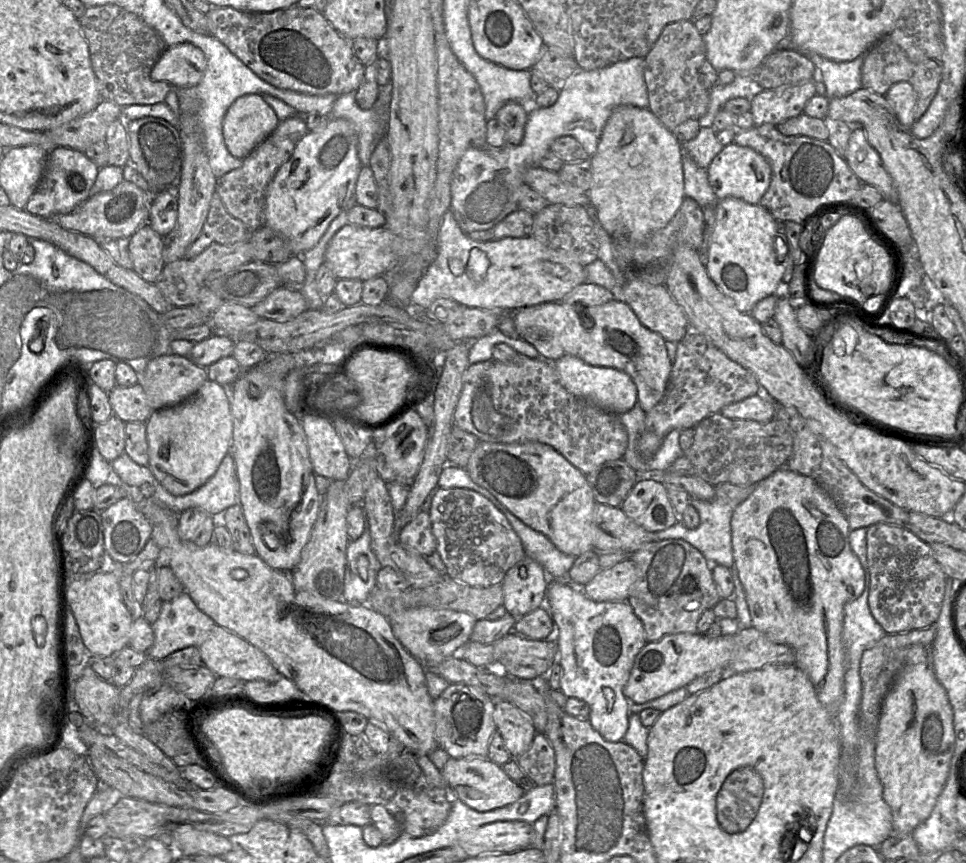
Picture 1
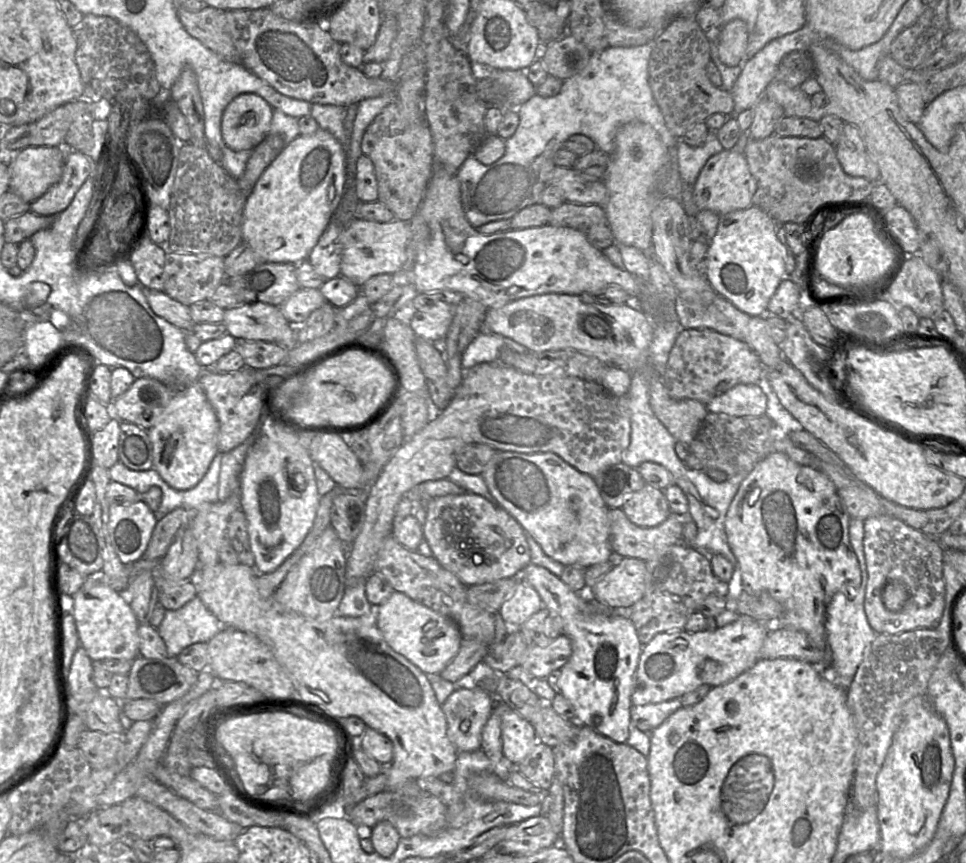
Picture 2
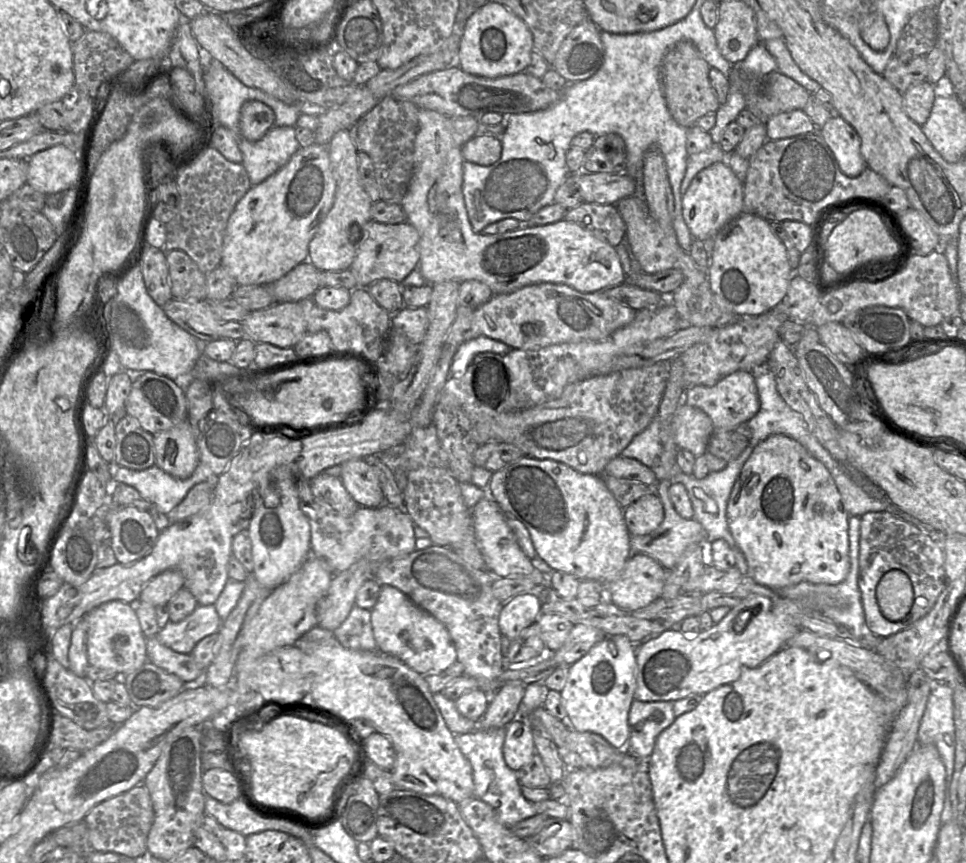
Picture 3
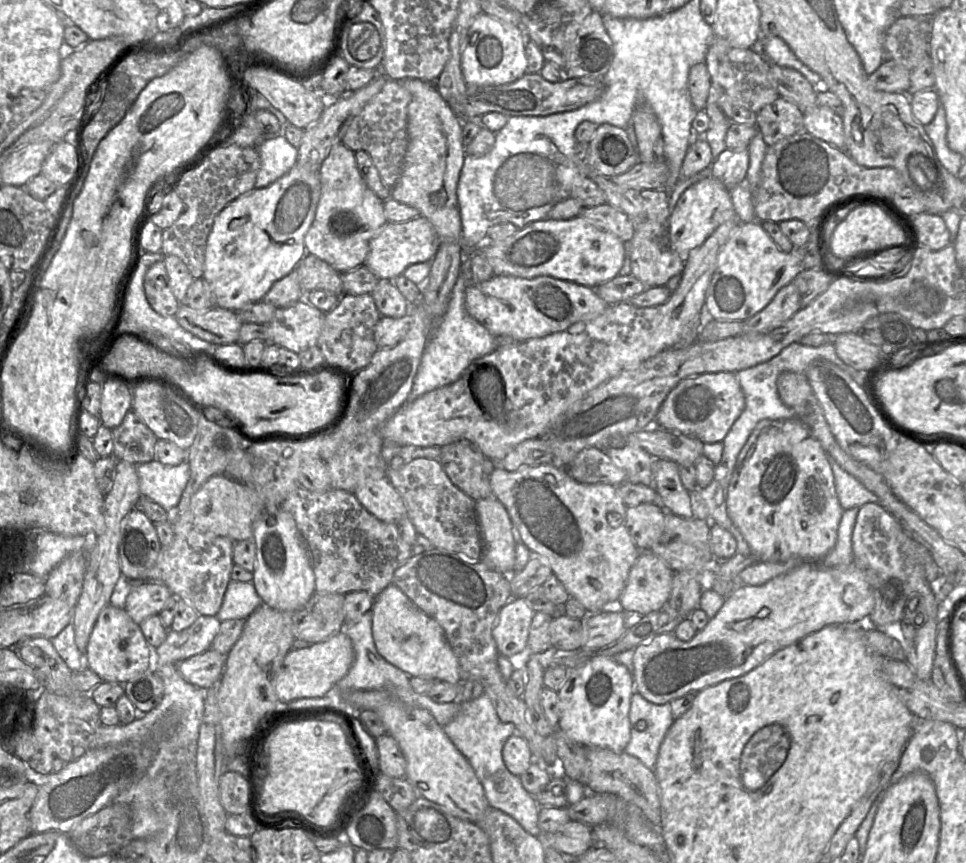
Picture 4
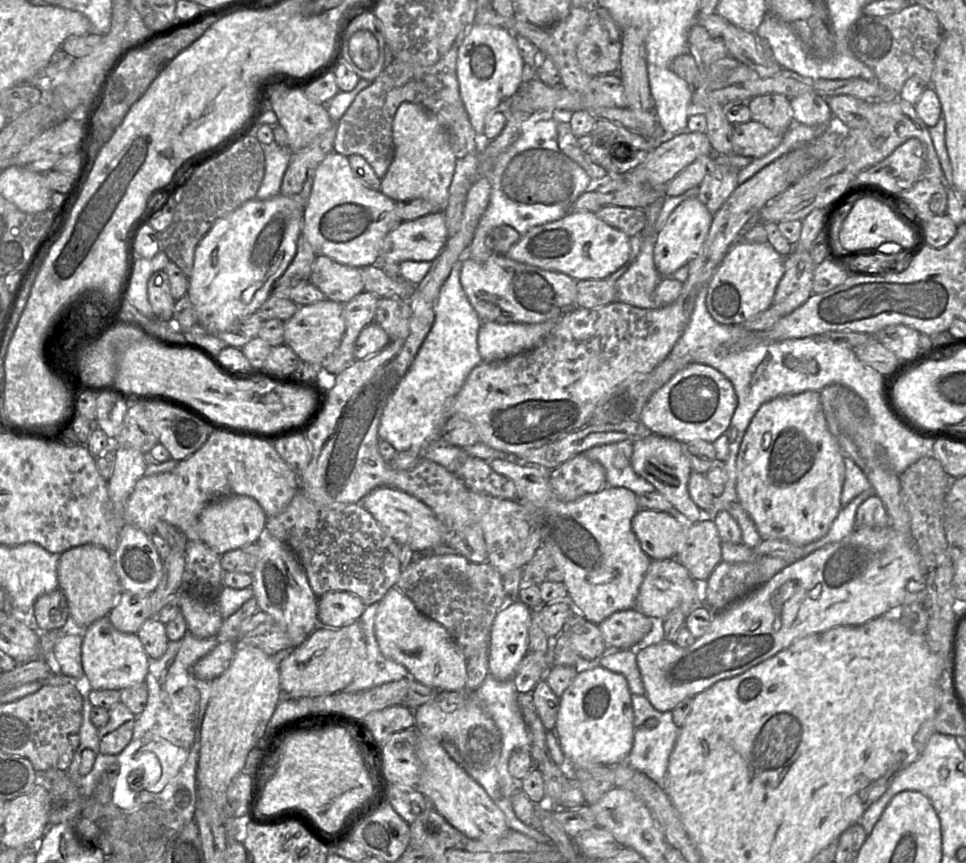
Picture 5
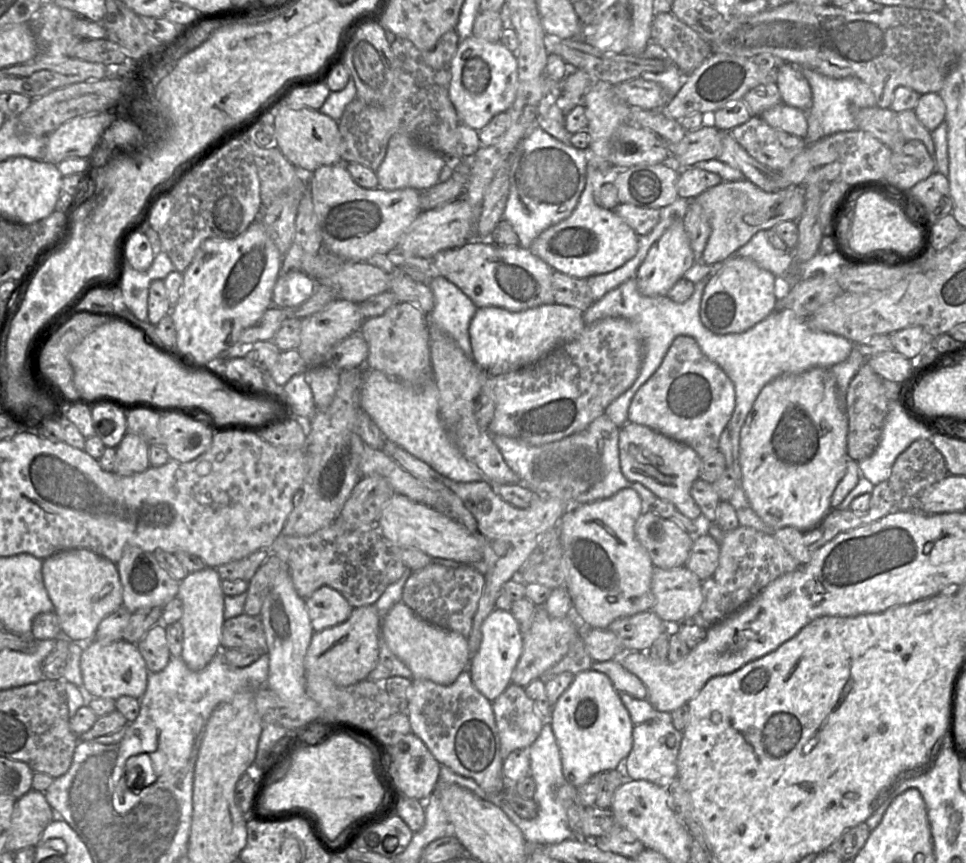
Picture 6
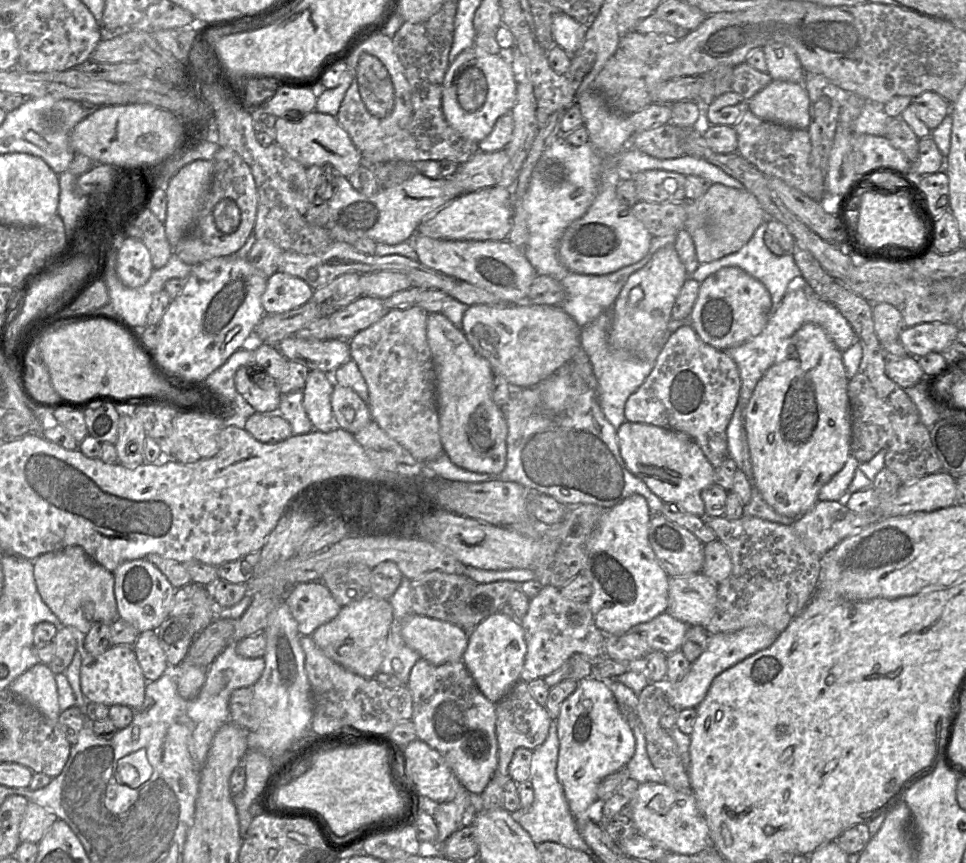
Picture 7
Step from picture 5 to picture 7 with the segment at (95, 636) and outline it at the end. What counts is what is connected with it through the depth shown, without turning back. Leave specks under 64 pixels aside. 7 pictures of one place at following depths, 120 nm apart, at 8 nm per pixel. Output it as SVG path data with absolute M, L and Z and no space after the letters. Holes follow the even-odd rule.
M132 645L111 646L98 655L84 654L81 665L81 690L87 702L106 706L125 705L134 710L144 702L146 679Z

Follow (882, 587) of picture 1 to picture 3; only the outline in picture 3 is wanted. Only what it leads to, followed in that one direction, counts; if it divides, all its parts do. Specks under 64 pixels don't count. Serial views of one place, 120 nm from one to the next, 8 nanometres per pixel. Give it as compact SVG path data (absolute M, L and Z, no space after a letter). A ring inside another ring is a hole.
M867 512L860 519L858 586L867 633L880 638L889 637L911 627L935 605L945 586L944 550L942 544L926 532L889 512ZM890 570L904 572L912 583L914 593L909 614L897 622L891 622L882 615L876 599L877 585Z

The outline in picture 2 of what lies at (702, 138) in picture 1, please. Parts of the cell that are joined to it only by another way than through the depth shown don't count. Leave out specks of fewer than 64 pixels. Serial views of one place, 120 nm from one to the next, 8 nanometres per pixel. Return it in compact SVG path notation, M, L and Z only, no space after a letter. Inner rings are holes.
M710 130L706 141L701 146L690 146L681 139L677 144L679 172L687 186L693 186L707 160L721 152L723 146L716 131Z

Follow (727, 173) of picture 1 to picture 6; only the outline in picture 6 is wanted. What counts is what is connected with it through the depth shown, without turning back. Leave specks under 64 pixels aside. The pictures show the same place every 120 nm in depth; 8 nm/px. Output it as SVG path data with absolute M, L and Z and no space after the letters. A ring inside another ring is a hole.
M683 220L674 222L651 247L644 262L639 266L635 279L637 288L645 296L667 296L669 290L684 277L696 262Z

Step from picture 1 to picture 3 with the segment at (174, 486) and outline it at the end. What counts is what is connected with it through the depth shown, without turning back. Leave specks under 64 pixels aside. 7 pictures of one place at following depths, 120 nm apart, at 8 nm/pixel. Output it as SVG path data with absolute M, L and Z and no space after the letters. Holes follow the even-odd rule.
M189 422L152 435L155 465L173 477L189 478L199 464L199 452Z

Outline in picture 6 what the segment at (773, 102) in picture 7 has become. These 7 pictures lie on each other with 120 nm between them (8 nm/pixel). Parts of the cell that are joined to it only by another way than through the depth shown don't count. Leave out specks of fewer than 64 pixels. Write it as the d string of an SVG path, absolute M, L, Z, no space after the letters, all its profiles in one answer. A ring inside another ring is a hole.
M781 102L761 113L769 125L804 138L807 134L807 111Z

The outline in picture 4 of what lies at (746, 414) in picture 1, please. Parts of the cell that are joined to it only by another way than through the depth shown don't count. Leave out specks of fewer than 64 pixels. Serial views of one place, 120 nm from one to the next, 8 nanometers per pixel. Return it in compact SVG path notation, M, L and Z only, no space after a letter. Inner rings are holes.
M704 373L675 386L660 407L654 427L695 437L702 443L723 442L744 408L745 395L735 373Z

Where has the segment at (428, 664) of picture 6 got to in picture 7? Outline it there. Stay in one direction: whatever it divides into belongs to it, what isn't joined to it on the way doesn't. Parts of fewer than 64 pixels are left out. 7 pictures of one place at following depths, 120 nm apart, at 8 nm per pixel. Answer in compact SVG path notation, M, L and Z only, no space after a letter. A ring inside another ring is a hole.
M411 613L401 630L405 643L434 666L462 661L469 632L461 627Z

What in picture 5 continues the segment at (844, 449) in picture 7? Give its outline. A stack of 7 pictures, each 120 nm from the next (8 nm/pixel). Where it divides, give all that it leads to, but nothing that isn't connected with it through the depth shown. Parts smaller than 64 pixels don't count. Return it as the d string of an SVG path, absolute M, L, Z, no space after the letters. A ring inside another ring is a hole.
M820 391L776 397L760 406L752 418L737 457L736 492L762 540L782 539L806 546L823 538L842 509L840 497L845 480L845 455L829 431Z

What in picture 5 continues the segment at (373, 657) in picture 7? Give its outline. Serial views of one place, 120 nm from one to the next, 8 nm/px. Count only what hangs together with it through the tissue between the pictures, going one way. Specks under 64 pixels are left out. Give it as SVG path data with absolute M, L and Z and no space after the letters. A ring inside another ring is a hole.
M359 621L340 628L318 625L306 640L279 663L284 697L318 697L343 691L366 659L366 643Z

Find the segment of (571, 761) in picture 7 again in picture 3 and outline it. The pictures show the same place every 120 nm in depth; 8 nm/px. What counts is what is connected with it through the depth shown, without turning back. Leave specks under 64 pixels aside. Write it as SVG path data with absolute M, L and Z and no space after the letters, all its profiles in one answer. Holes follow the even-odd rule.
M624 635L607 636L567 668L567 680L560 691L569 726L578 732L598 734L615 748L625 745L629 738L628 713L637 681L634 644Z

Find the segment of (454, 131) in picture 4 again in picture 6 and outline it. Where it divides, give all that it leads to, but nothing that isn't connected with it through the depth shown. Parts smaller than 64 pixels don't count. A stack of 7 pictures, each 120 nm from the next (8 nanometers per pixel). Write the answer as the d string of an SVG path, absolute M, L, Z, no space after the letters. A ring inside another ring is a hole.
M396 133L391 137L385 158L376 171L378 188L388 191L414 188L421 192L439 183L439 175L444 166L441 154L415 144L405 134Z

